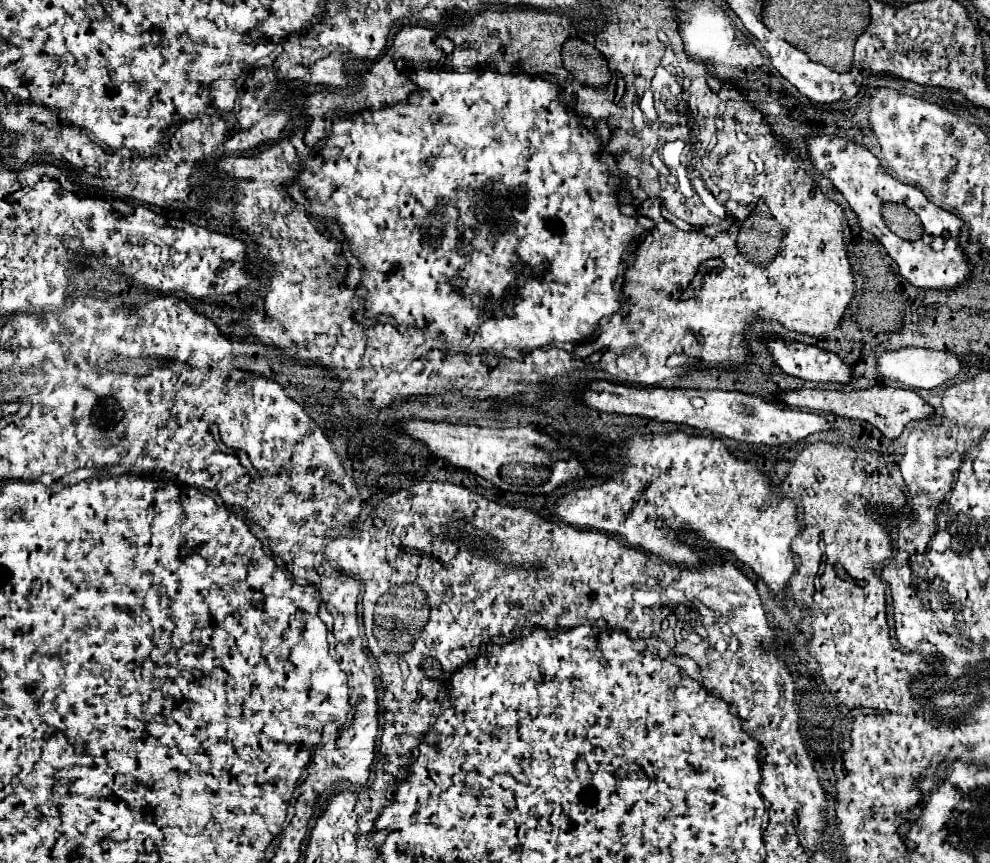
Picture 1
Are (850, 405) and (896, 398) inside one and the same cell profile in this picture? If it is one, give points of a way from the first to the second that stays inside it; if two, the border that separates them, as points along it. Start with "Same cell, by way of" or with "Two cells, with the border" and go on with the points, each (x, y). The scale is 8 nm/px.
Same cell, by way of (872, 396)

